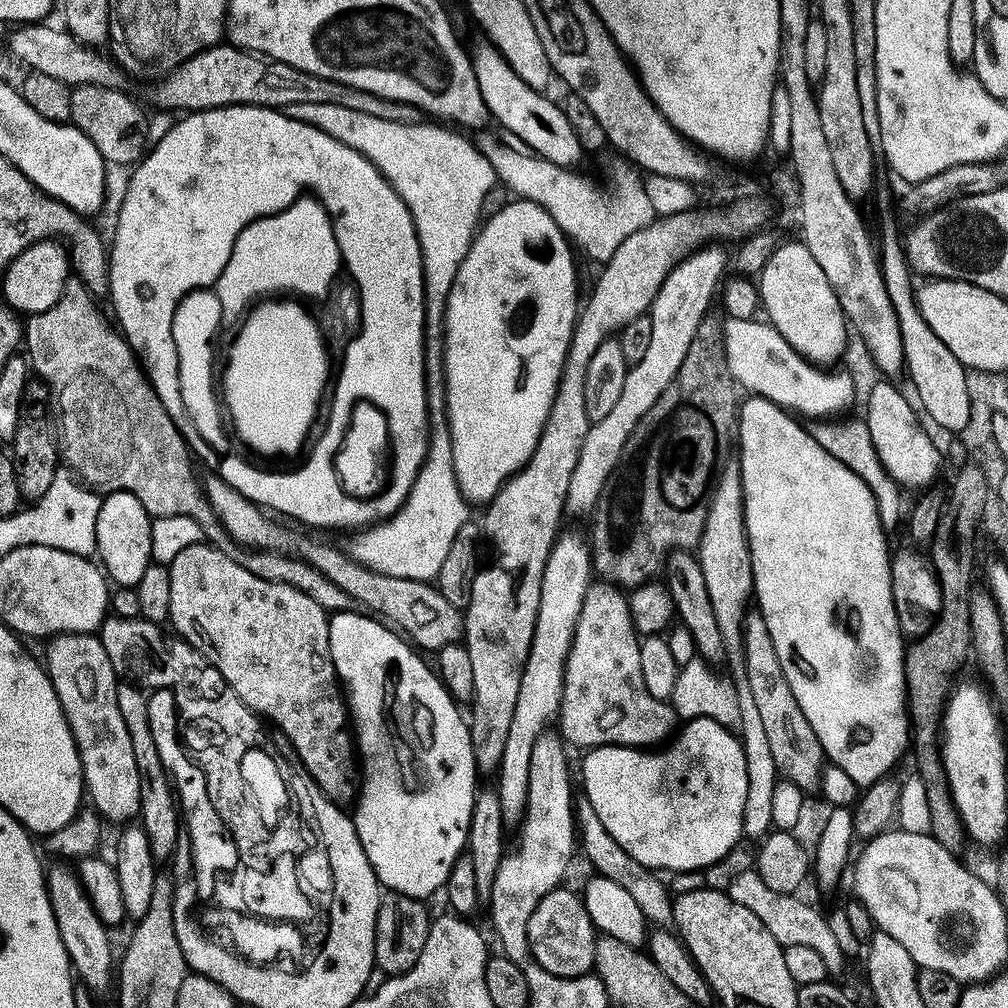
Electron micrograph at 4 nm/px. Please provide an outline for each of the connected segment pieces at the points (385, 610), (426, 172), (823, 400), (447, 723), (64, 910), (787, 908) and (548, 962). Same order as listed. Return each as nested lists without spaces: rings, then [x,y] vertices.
[[[220,475],[210,476],[209,480],[206,480],[208,501],[215,510],[216,517],[224,523],[224,528],[233,540],[247,542],[249,545],[259,546],[264,550],[282,552],[285,556],[297,556],[299,560],[305,560],[310,566],[322,570],[322,574],[326,574],[326,578],[330,578],[334,586],[346,590],[346,594],[350,594],[350,598],[354,598],[357,605],[364,607],[365,604],[369,608],[365,608],[369,613],[395,625],[419,649],[438,650],[447,644],[457,643],[463,637],[463,611],[457,605],[451,604],[435,583],[410,578],[394,578],[390,574],[382,574],[378,570],[359,564],[353,556],[348,555],[343,547],[335,548],[332,544],[311,540],[310,537],[303,536],[300,532],[291,532],[290,529],[283,528],[279,524],[281,521],[269,515],[261,505],[247,500],[241,492],[234,490]]]
[[[334,102],[298,104],[294,115],[358,150],[392,183],[402,202],[406,202],[424,262],[424,311],[431,323],[433,320],[436,326],[443,325],[444,307],[448,305],[454,278],[482,220],[483,199],[498,180],[490,162],[475,143],[451,132],[448,129],[451,127],[439,128],[436,122],[392,122]]]
[[[728,318],[723,321],[722,335],[728,369],[741,389],[749,388],[749,393],[756,394],[761,391],[760,384],[769,384],[772,389],[767,389],[768,399],[789,413],[799,414],[801,417],[832,416],[835,412],[844,412],[851,406],[852,399],[856,396],[856,388],[852,385],[851,378],[844,372],[825,370],[813,364],[807,357],[800,356],[771,323],[760,318]]]
[[[359,611],[354,612],[338,612],[335,613],[328,621],[328,629],[330,630],[330,658],[334,662],[336,667],[336,675],[340,677],[340,682],[343,688],[343,691],[346,693],[346,703],[348,705],[348,710],[350,713],[350,724],[354,729],[354,743],[358,749],[359,759],[362,761],[362,783],[360,785],[360,794],[354,805],[354,823],[356,826],[356,833],[358,838],[362,842],[364,847],[364,853],[366,858],[370,862],[370,866],[374,870],[376,879],[380,881],[381,885],[385,889],[391,890],[393,892],[401,892],[407,896],[413,896],[415,900],[424,900],[431,894],[434,890],[437,890],[438,887],[447,885],[448,879],[450,878],[450,870],[454,866],[454,862],[459,858],[459,856],[465,855],[466,845],[468,843],[468,827],[470,826],[470,818],[472,817],[472,807],[476,801],[476,793],[478,791],[478,783],[476,784],[476,776],[478,777],[478,769],[476,767],[476,759],[474,758],[474,750],[472,749],[472,733],[470,731],[470,724],[467,719],[464,720],[460,717],[460,712],[458,709],[457,701],[453,700],[452,695],[448,693],[448,689],[445,688],[444,683],[440,680],[439,675],[430,667],[428,669],[428,664],[423,660],[421,653],[417,651],[415,647],[403,635],[397,634],[387,623],[381,622],[379,619],[373,618],[371,615],[363,614],[360,616]]]
[[[71,863],[48,864],[46,868],[46,883],[48,897],[54,910],[54,918],[58,922],[58,930],[62,942],[68,951],[68,959],[84,985],[93,994],[104,992],[114,984],[114,956],[112,960],[112,940],[108,937],[109,925],[101,920],[92,899],[80,881],[77,869]]]
[[[754,870],[738,873],[726,885],[726,891],[730,898],[734,898],[734,902],[738,902],[738,906],[746,906],[746,910],[758,914],[766,930],[774,934],[779,944],[810,946],[810,950],[818,950],[818,954],[822,954],[822,962],[826,962],[829,973],[836,974],[843,970],[846,955],[842,946],[838,946],[838,938],[834,938],[828,925],[828,917],[823,911],[820,913],[814,905],[799,900],[799,895],[781,894],[778,890],[770,890],[770,886],[766,886],[766,882],[762,882],[762,878]]]
[[[561,886],[554,889],[534,908],[530,922],[527,923],[529,953],[536,964],[556,977],[580,977],[587,975],[595,967],[598,932],[591,922],[583,897],[577,891],[574,893],[566,888]]]

